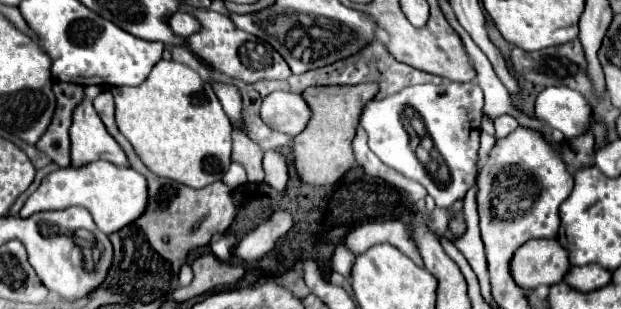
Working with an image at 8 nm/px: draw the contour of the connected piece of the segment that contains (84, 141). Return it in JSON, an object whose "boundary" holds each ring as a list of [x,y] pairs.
{"boundary":[[[96,85],[86,87],[86,97],[74,113],[74,123],[70,129],[72,167],[84,167],[96,159],[104,159],[120,167],[130,165],[126,153],[104,129],[104,123],[100,121],[98,113],[92,107],[92,101],[100,91],[102,87],[96,87]]]}

